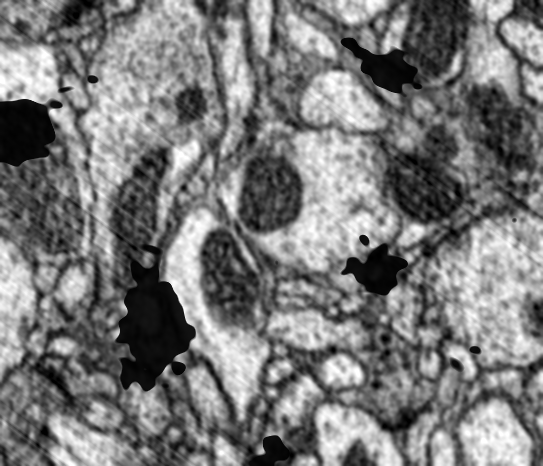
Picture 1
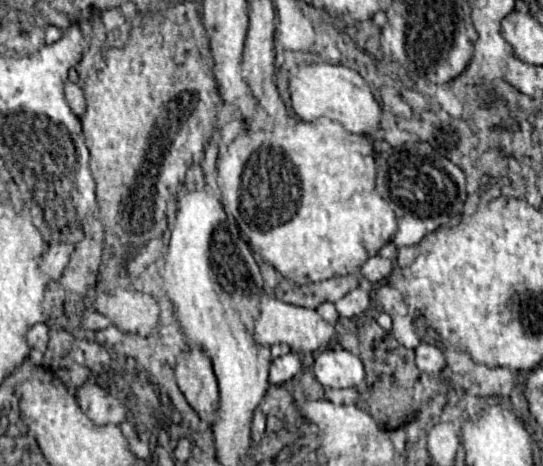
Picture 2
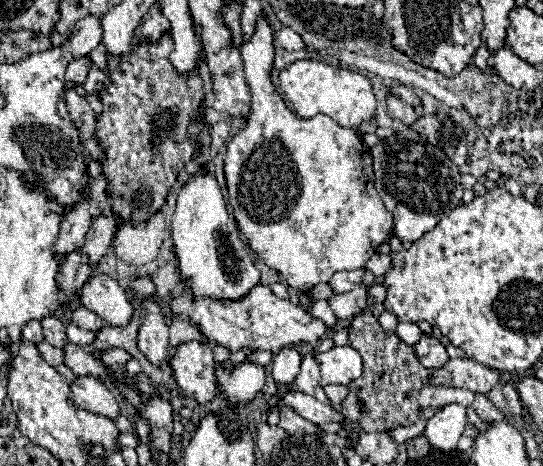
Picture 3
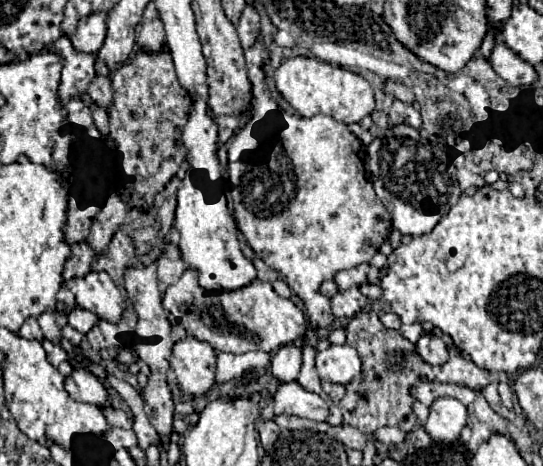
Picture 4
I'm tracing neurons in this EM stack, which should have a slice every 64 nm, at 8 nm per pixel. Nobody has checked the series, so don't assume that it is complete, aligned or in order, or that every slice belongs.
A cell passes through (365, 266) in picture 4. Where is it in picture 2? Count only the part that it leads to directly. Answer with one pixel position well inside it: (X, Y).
(335, 289)

